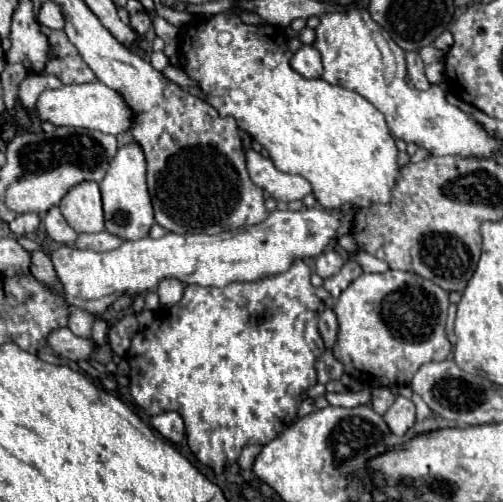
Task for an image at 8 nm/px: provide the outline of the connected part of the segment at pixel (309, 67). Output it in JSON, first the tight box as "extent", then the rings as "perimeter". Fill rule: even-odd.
{"extent":[291,46,323,78],"perimeter":[[[303,46],[299,52],[295,52],[291,66],[305,78],[319,78],[323,74],[321,54],[315,46]]]}

